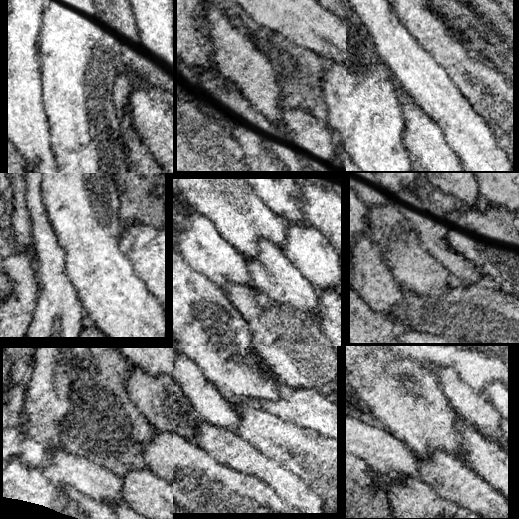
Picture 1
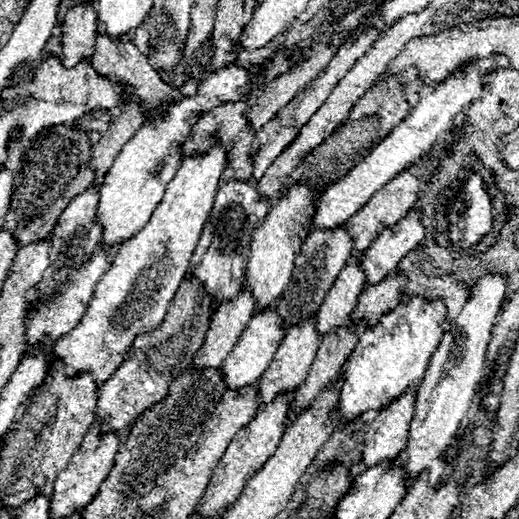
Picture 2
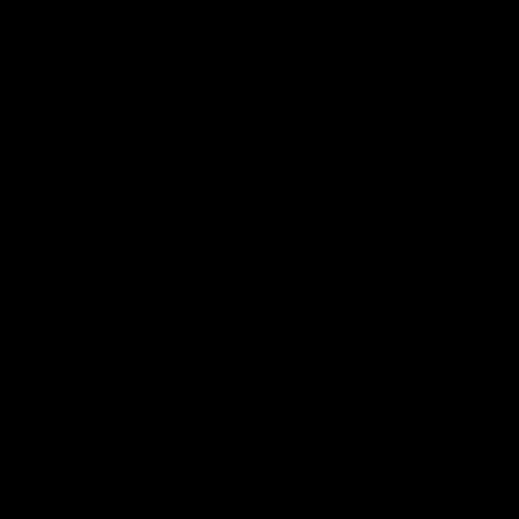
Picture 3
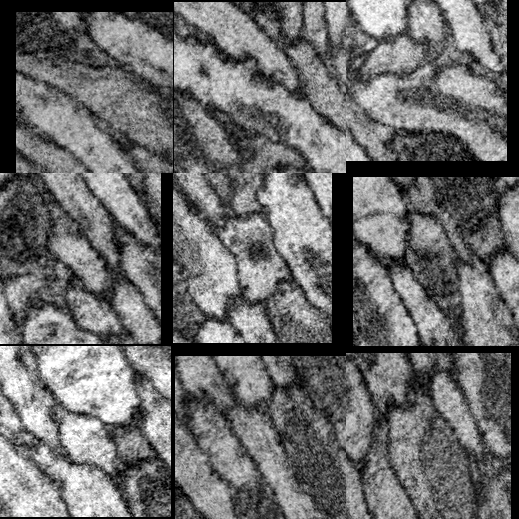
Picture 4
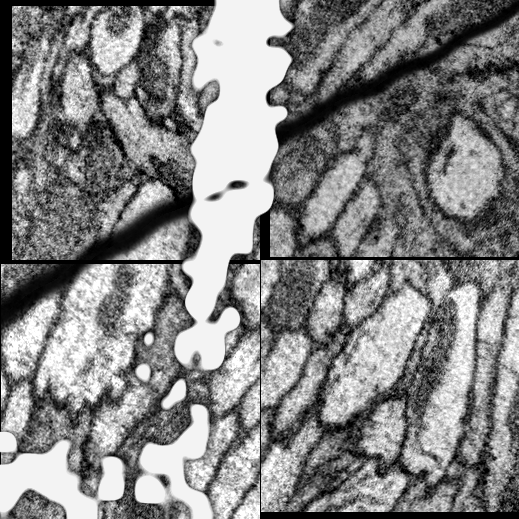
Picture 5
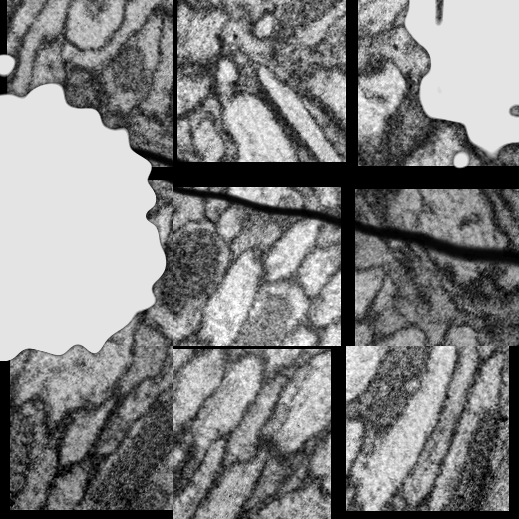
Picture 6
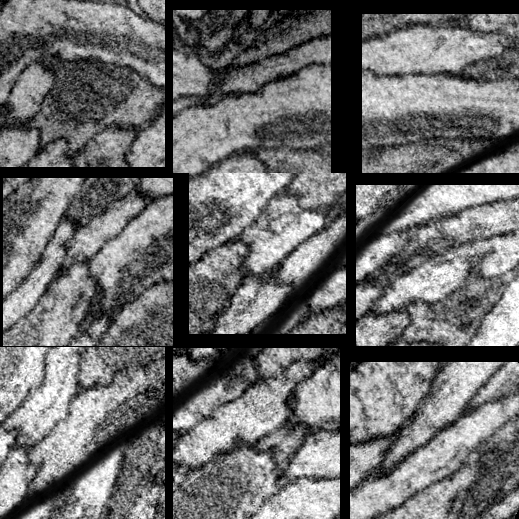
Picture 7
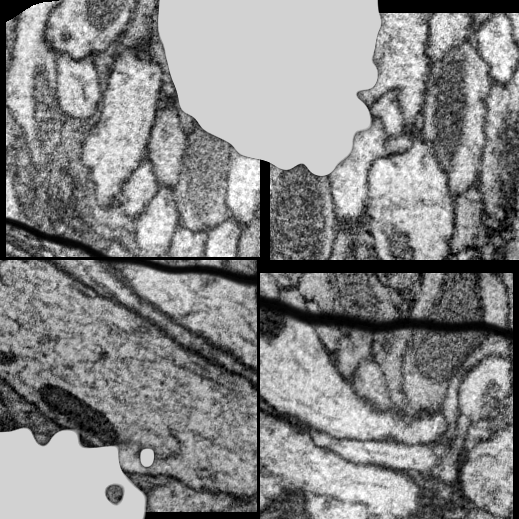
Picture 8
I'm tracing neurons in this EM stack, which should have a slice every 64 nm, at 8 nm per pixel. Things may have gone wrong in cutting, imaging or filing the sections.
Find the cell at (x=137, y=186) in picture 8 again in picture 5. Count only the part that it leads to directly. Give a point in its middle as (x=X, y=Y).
(x=365, y=297)

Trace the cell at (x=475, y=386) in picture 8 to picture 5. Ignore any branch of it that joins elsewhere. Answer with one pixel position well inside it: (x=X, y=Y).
(x=117, y=36)

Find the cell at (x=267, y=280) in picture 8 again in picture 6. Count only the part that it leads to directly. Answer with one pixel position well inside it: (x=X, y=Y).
(x=231, y=221)

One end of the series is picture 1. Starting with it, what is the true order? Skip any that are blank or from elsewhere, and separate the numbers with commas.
1, 7, 4, 2, 5, 6, 8

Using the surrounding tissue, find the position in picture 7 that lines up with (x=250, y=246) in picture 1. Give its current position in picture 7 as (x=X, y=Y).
(x=302, y=260)

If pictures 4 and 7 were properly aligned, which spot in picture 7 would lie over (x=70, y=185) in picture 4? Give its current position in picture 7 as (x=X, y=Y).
(x=434, y=238)

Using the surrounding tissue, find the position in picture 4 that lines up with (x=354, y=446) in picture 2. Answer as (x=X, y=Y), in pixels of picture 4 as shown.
(x=131, y=465)

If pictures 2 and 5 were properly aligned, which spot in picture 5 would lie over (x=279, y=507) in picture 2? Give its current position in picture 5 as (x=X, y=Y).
(x=280, y=502)

